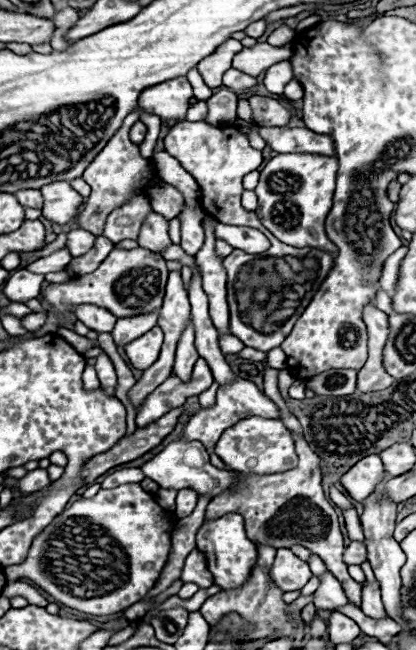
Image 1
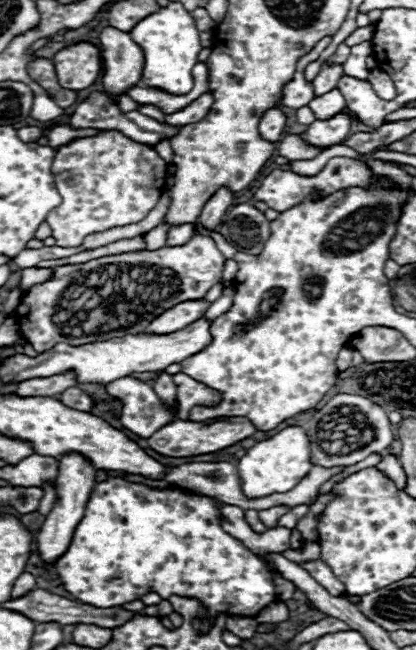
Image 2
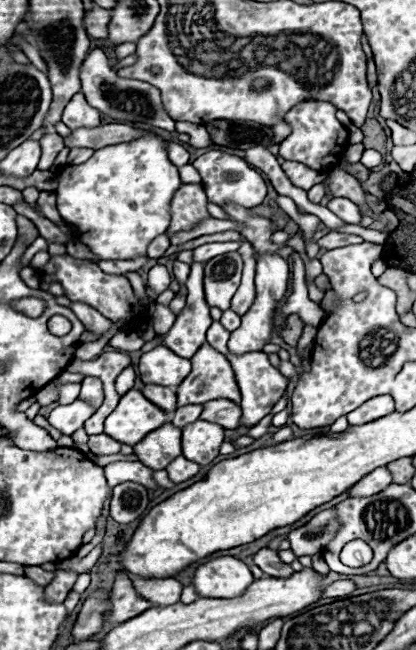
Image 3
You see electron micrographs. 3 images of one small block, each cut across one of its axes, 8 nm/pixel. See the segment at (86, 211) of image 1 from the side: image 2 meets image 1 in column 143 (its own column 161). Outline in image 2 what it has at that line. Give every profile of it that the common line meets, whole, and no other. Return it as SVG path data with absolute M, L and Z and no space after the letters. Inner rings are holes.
M100 130L96 136L76 138L68 144L62 144L60 148L56 148L52 174L56 180L76 180L76 182L56 182L62 202L54 210L50 210L46 218L58 246L78 246L92 232L102 232L114 226L126 226L144 220L146 214L156 206L166 186L166 162L158 156L158 152L146 144L130 140L118 130Z

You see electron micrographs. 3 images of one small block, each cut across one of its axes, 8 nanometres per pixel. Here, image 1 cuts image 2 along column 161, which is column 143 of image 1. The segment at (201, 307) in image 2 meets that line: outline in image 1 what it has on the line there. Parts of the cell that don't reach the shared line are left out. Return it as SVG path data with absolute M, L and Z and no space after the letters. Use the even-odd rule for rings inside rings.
M142 314L142 318L118 318L112 334L112 340L118 348L124 348L130 344L134 338L140 338L148 330L156 326L158 314Z

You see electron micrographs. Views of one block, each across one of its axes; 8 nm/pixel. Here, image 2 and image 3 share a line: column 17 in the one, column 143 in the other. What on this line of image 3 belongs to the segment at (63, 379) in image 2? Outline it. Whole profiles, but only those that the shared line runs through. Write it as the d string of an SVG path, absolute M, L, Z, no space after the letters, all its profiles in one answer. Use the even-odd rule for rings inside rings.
M146 384L142 394L154 402L158 408L162 408L166 414L172 414L176 410L176 392L166 386L150 386Z

